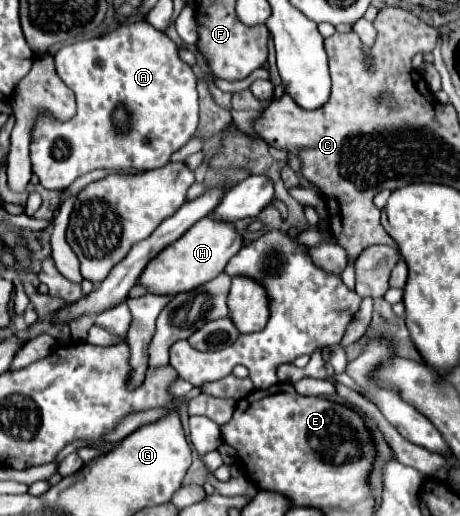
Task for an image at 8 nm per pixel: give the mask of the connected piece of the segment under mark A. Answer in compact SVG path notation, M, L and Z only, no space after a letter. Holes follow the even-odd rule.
M132 22L132 24L120 24L116 30L100 36L100 38L92 38L92 40L82 40L82 42L76 42L76 44L70 44L70 46L64 46L62 50L58 50L54 54L54 60L56 60L56 70L58 70L58 76L64 80L64 84L76 94L76 106L78 106L78 114L68 120L68 122L56 122L52 118L40 118L36 122L36 128L34 128L34 134L32 134L32 144L30 144L30 158L32 158L32 170L36 172L36 176L40 178L40 184L44 188L50 188L50 190L62 190L62 188L68 188L78 176L82 174L88 174L92 170L98 170L98 168L104 168L104 170L128 170L128 168L134 168L134 170L152 170L152 168L162 168L170 162L170 156L182 148L196 132L198 128L198 92L196 92L196 74L192 72L192 68L180 60L178 56L178 46L160 30L156 30L154 26L150 26L148 22ZM118 104L124 104L128 106L128 110L132 112L132 128L130 132L126 134L114 134L114 126L112 126L112 110L114 106Z

